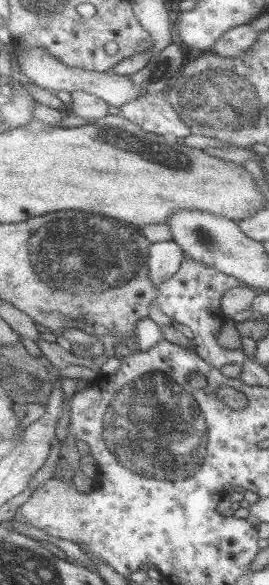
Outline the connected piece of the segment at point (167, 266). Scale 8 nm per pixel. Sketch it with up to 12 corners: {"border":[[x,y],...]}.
{"border":[[175,240],[154,244],[149,265],[157,287],[182,270],[186,251]]}

